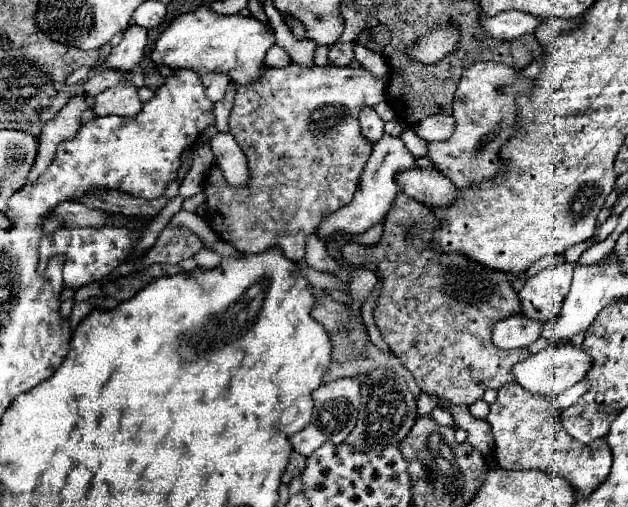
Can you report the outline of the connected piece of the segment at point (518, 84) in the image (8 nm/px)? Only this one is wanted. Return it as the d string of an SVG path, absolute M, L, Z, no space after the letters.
M478 62L464 72L454 96L454 134L442 142L428 142L428 158L456 188L490 180L502 168L498 150L516 130L516 92L528 90L530 86L532 80L520 78L518 70L496 62Z

